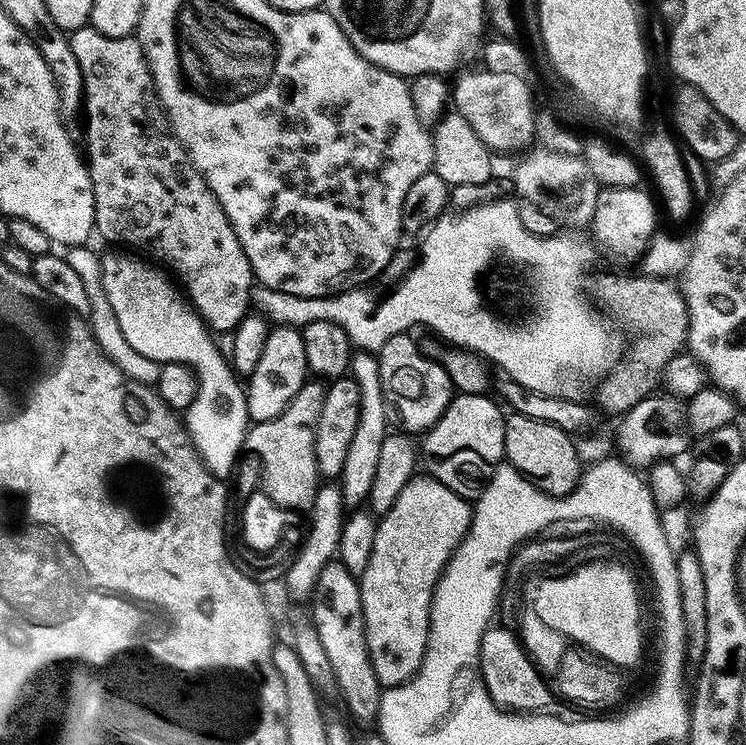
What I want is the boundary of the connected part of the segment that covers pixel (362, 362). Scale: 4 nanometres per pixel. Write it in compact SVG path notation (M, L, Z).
M353 351L350 361L350 379L358 386L360 395L358 428L354 430L354 438L350 438L350 450L346 450L346 462L338 477L338 487L344 499L345 509L356 510L368 500L371 492L383 440L390 432L390 409L382 390L380 362L373 353Z

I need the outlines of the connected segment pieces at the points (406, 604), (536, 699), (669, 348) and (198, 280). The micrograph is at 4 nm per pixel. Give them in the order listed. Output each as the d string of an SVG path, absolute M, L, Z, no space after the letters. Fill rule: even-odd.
M416 474L398 494L392 509L379 517L370 562L366 570L359 573L358 583L369 658L378 682L385 689L397 688L420 671L424 648L428 644L428 615L432 613L432 593L436 590L436 583L440 581L440 573L447 566L448 559L468 533L473 511L473 505L465 497L459 496L433 476Z
M490 626L480 638L478 675L484 689L495 704L507 711L533 716L560 716L562 704L549 688L549 681L540 677L541 669L529 656L515 631Z
M604 272L597 278L596 285L590 288L595 303L620 324L622 322L632 328L636 335L636 341L633 344L631 341L623 359L594 392L601 410L616 417L630 411L638 401L653 395L655 388L652 387L655 384L657 387L665 362L681 355L688 338L688 311L681 285L664 276L639 275L619 276L616 272Z
M91 26L82 27L77 32L71 33L70 39L74 50L74 58L78 58L78 66L82 66L86 108L88 104L88 116L92 119L92 137L88 140L88 152L86 148L86 163L88 165L88 173L92 179L92 193L94 194L95 235L97 237L101 236L104 240L109 240L112 243L109 245L127 246L129 249L141 248L142 251L149 252L154 259L165 260L176 271L177 277L175 276L175 279L182 285L187 299L192 307L195 308L200 319L208 325L209 329L216 334L234 330L240 325L240 321L244 319L250 308L254 287L252 267L238 242L238 234L234 234L234 226L230 226L230 218L226 218L218 198L214 198L210 186L205 182L202 174L198 171L191 158L189 158L188 151L184 149L184 143L180 141L170 127L167 115L156 95L156 83L152 77L152 71L148 65L147 58L144 56L139 39L135 35L110 38Z

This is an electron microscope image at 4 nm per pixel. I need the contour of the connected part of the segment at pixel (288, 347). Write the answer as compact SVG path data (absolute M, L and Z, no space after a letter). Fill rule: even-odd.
M287 326L273 327L266 338L266 347L262 349L262 359L259 360L258 366L254 366L252 375L246 380L249 421L274 419L282 414L291 400L299 394L300 388L309 376L300 329Z

